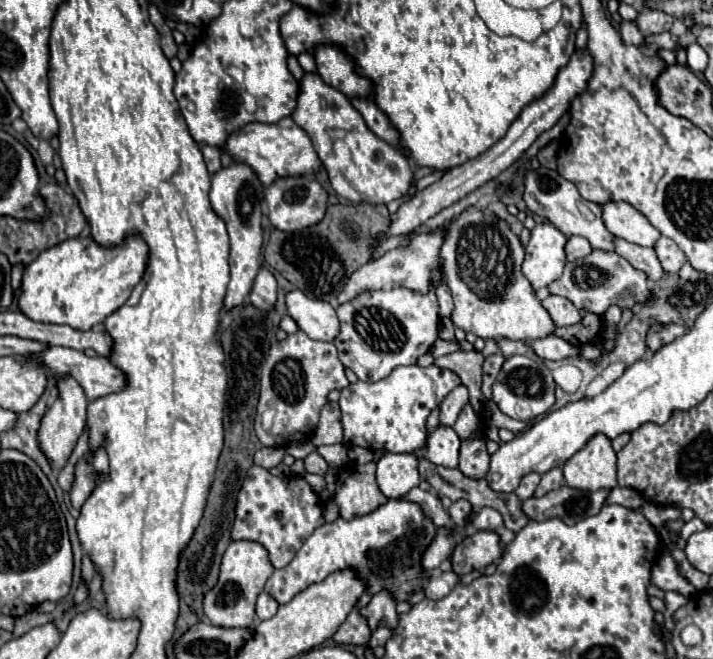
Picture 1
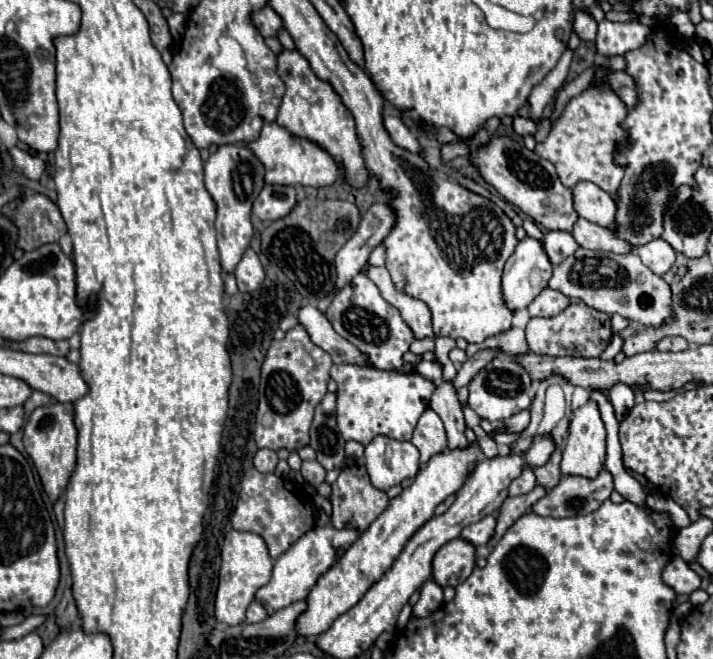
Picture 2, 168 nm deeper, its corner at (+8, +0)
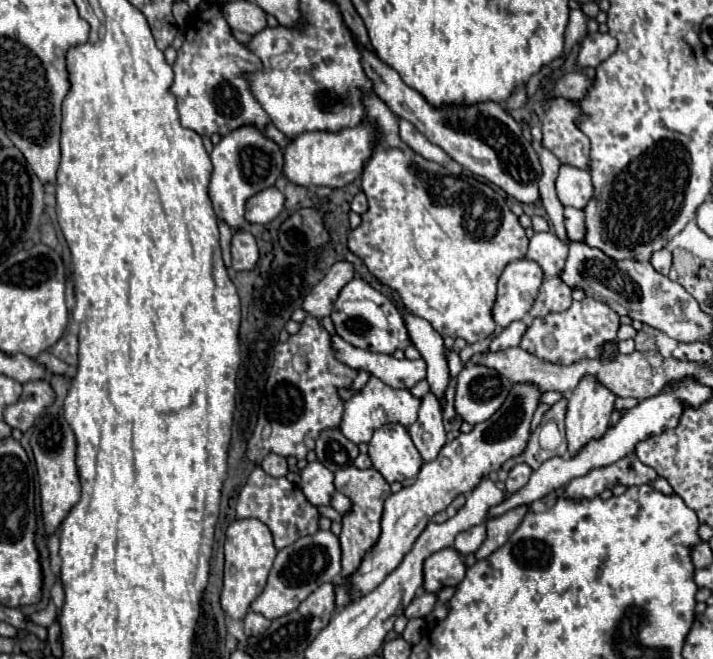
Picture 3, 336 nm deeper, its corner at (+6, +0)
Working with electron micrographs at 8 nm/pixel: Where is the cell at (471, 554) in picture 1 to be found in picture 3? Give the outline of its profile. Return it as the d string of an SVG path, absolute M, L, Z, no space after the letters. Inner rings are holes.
M453 547L441 549L423 563L423 589L429 593L439 593L443 587L459 585L465 571L463 557Z

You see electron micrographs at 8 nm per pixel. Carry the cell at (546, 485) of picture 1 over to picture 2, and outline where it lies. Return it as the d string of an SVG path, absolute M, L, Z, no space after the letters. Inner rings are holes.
M535 485L535 489L531 489L527 495L517 495L517 497L507 497L505 503L501 505L501 511L497 515L497 529L495 535L491 539L491 545L497 545L497 541L503 537L503 533L525 513L531 511L531 505L545 497L547 489L543 485Z

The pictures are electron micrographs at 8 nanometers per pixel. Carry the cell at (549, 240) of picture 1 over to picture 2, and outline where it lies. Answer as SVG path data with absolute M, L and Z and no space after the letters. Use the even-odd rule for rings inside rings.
M533 237L519 241L515 253L507 259L503 271L503 299L509 309L527 307L551 279L553 267L543 243Z

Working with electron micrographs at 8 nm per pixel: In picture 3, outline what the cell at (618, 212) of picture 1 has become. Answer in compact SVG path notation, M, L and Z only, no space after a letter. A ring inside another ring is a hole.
M561 165L559 175L555 179L555 189L561 205L571 205L575 209L583 209L591 199L591 175L587 169Z

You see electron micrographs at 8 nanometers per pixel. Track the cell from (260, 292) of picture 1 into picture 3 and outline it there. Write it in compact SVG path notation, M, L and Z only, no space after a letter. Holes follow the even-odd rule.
M245 229L233 231L233 237L231 237L231 265L233 265L233 269L235 271L253 269L257 259L259 259L259 251L255 245L255 237Z

